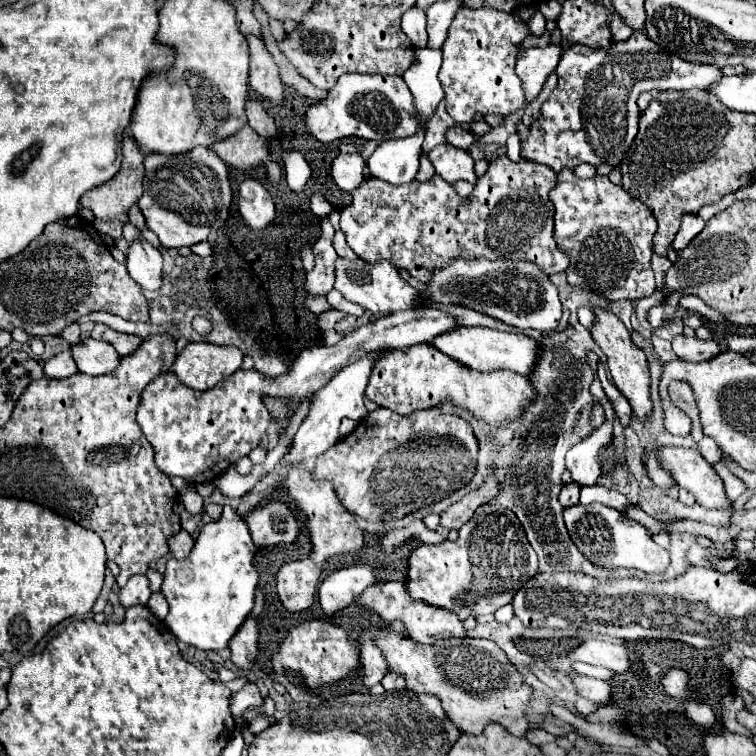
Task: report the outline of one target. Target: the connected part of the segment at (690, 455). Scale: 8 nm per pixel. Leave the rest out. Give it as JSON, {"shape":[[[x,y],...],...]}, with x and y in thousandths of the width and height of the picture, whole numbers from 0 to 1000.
{"shape":[[[880,590],[872,593],[872,606],[880,619],[888,619],[896,643],[911,648],[925,669],[970,677],[956,635],[927,601],[909,593]]]}

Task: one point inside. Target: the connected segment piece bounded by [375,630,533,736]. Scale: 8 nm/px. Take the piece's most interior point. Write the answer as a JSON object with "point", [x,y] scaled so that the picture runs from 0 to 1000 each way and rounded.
{"point":[630,902]}

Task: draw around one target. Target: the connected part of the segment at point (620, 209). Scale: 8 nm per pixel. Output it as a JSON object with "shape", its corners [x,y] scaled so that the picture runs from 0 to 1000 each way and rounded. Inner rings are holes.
{"shape":[[[755,225],[737,230],[734,249],[726,257],[734,272],[734,320],[755,344],[750,354],[755,378],[787,386],[803,399],[843,397],[866,384],[861,336],[869,296],[845,262],[832,259],[824,246],[811,243],[803,233],[769,238]]]}

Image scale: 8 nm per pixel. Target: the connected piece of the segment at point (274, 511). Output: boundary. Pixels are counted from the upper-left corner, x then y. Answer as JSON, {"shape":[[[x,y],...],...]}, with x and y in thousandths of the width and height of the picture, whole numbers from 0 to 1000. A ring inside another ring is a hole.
{"shape":[[[372,664],[332,675],[327,680],[327,693],[337,722],[382,720],[390,717],[396,706],[396,693],[388,683],[388,675]]]}

